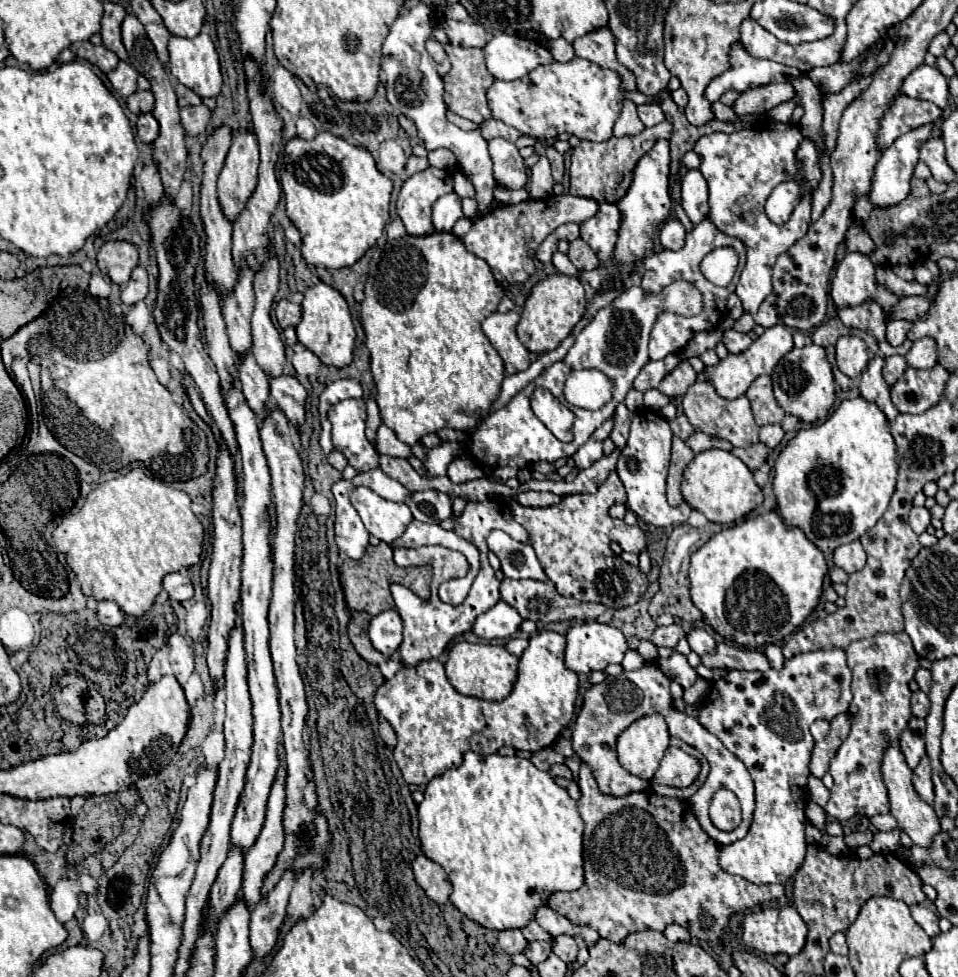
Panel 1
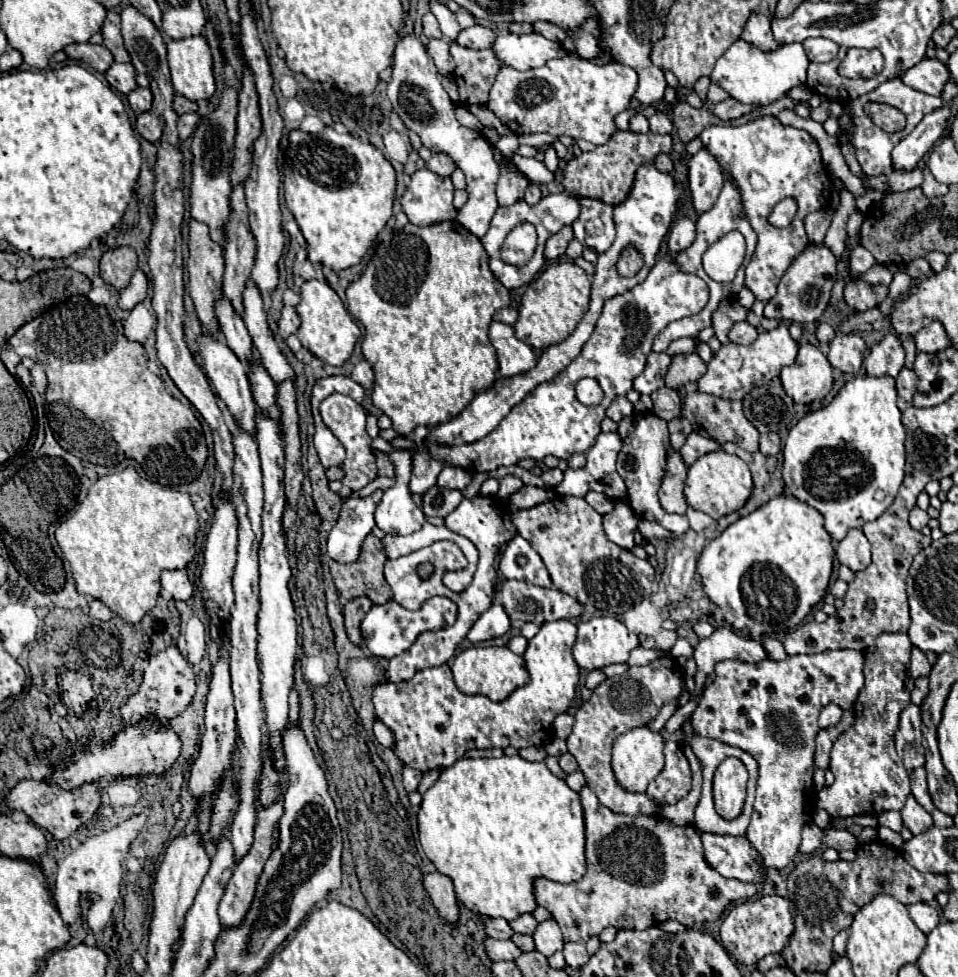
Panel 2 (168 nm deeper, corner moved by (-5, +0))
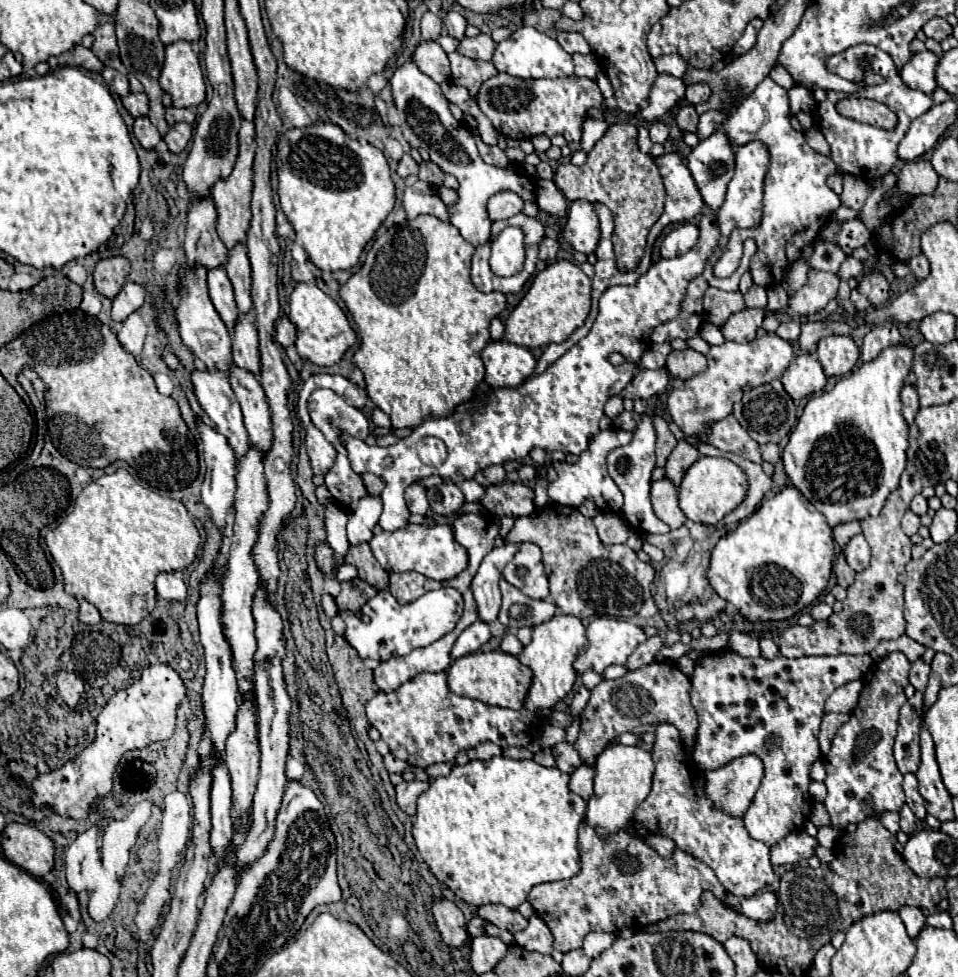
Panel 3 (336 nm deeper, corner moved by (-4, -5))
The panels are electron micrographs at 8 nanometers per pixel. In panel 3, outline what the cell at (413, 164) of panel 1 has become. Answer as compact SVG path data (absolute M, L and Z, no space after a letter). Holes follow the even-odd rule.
M405 153L403 155L403 159L399 161L399 167L397 167L397 173L399 173L399 177L409 177L409 175L417 175L417 171L419 171L419 167L417 167L417 163L415 163L415 159L409 155L409 153Z

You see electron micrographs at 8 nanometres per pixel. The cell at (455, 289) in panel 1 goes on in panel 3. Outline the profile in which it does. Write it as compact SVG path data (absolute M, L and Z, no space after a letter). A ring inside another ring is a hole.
M419 215L419 217L413 219L413 221L405 221L405 223L401 223L401 225L383 229L383 231L375 237L375 241L373 241L373 245L371 245L371 249L369 249L369 253L367 253L367 259L365 259L363 267L361 267L361 269L341 287L341 291L339 291L341 299L345 301L351 317L353 317L353 321L355 321L359 333L361 333L361 347L359 347L359 351L353 355L353 363L355 363L355 365L363 371L363 375L365 375L365 383L367 383L365 391L367 391L369 399L371 399L381 411L385 411L385 413L391 417L391 423L393 423L395 429L403 429L403 427L411 427L411 429L413 429L413 427L419 427L419 425L421 425L423 421L427 421L427 419L435 419L435 417L439 419L439 417L449 417L449 415L453 415L453 411L455 411L459 405L467 403L467 401L475 395L477 387L479 387L479 385L483 383L483 379L485 379L485 365L483 365L483 361L481 361L481 351L483 351L485 345L491 341L491 337L489 337L489 323L491 323L491 319L497 317L497 315L505 309L505 303L507 303L507 301L505 301L505 295L503 295L503 293L481 293L479 289L475 289L475 285L471 283L471 257L473 257L473 253L475 253L475 247L461 237L461 233L457 231L457 227L453 227L451 223L439 221L439 219L433 217L433 215Z

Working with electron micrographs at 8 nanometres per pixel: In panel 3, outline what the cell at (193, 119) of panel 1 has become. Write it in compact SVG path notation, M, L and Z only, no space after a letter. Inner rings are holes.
M175 123L165 135L165 143L171 153L181 153L193 135L193 127L189 123Z

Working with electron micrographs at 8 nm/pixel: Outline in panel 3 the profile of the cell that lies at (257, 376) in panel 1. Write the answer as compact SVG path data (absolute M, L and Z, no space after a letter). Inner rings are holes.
M217 267L213 271L209 271L209 297L219 313L219 317L223 319L225 327L229 331L233 331L233 327L237 325L239 319L239 309L235 305L235 297L233 297L233 287L231 281L225 273L225 267Z

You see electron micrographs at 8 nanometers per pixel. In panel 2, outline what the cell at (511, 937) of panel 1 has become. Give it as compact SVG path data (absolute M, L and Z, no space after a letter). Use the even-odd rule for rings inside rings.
M486 918L484 930L490 938L498 938L498 940L508 940L512 936L512 928L504 918Z

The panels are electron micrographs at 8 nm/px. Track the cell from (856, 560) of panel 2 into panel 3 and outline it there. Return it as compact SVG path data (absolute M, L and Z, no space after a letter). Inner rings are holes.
M861 533L849 539L843 553L845 553L845 559L853 571L863 571L869 565L871 553L869 553L869 545Z

